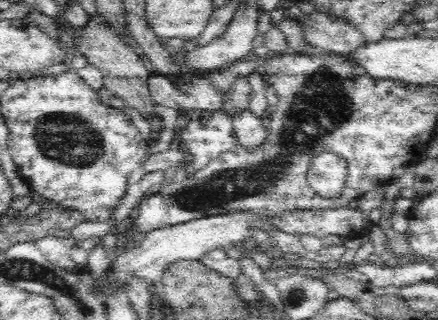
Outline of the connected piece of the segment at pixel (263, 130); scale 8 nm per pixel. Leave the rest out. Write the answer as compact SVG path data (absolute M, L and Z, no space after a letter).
M244 110L234 116L233 129L236 133L237 144L244 150L262 150L268 138L267 123L256 118L251 110Z

